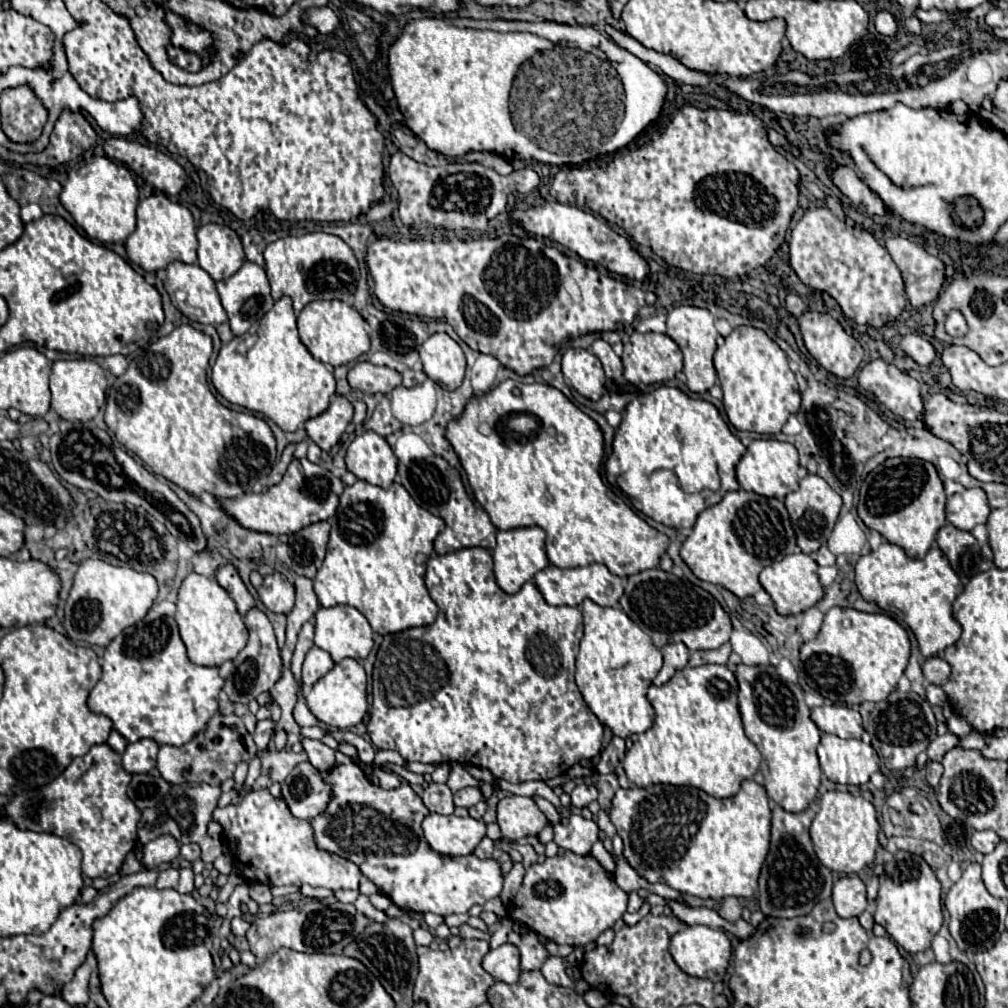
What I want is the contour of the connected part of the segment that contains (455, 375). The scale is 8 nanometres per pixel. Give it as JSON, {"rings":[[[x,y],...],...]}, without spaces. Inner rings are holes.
{"rings":[[[446,332],[432,334],[420,348],[424,372],[446,390],[456,390],[464,380],[466,358],[456,340]]]}

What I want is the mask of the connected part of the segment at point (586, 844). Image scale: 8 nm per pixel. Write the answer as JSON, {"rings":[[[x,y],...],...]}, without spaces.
{"rings":[[[570,813],[568,826],[554,824],[554,842],[564,848],[572,850],[576,854],[590,854],[590,848],[598,836],[598,824],[594,820],[586,820],[578,814]]]}

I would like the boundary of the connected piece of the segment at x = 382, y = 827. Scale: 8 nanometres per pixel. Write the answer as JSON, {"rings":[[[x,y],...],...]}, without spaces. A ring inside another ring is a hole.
{"rings":[[[354,762],[336,764],[332,770],[328,770],[326,782],[332,786],[332,798],[326,810],[310,820],[316,846],[354,862],[362,870],[362,874],[372,880],[378,890],[386,894],[398,908],[418,914],[434,912],[440,916],[448,916],[456,912],[468,912],[474,904],[484,904],[500,894],[502,872],[496,860],[480,860],[474,854],[442,856],[430,848],[422,832],[422,820],[426,818],[426,814],[430,814],[430,810],[408,784],[402,784],[396,790],[384,790],[372,784],[362,768]]]}

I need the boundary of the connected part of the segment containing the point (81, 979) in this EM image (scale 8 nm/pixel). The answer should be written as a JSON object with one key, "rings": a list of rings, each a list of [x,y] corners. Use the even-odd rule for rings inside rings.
{"rings":[[[88,952],[86,960],[76,968],[74,978],[60,992],[60,996],[68,1004],[76,1004],[76,1006],[88,1004],[88,978],[90,978],[90,972],[94,966],[96,966],[96,958],[92,952]]]}

